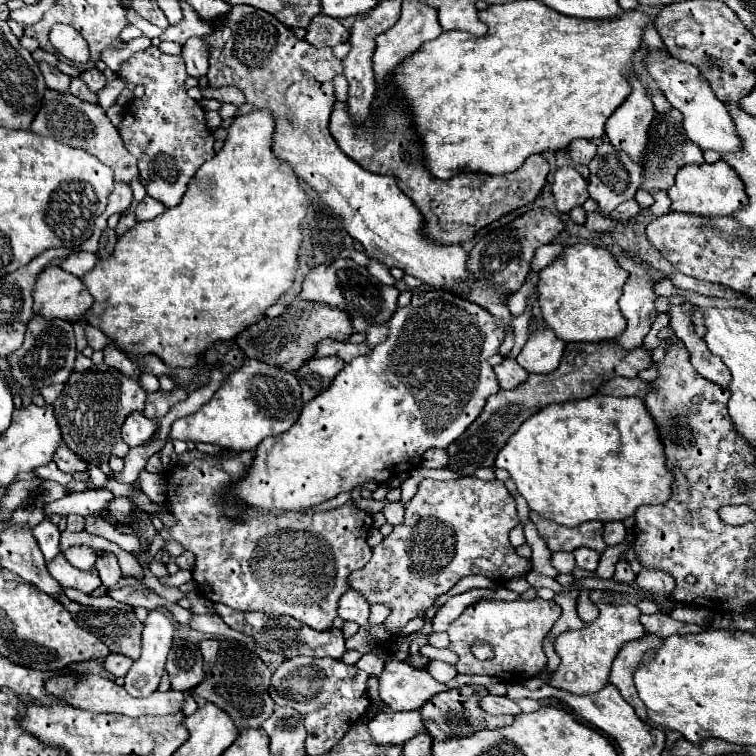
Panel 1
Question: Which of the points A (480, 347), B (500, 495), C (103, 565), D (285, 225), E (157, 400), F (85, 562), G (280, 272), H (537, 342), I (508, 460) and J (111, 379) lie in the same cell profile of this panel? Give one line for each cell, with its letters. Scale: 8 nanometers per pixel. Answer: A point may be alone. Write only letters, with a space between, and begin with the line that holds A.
A
B
C
D G
E
F
H
I
J

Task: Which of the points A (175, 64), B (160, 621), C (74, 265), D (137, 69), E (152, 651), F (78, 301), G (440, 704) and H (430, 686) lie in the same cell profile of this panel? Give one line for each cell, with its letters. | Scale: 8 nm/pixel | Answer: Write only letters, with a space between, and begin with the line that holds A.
A D
B E
C
F
G
H

